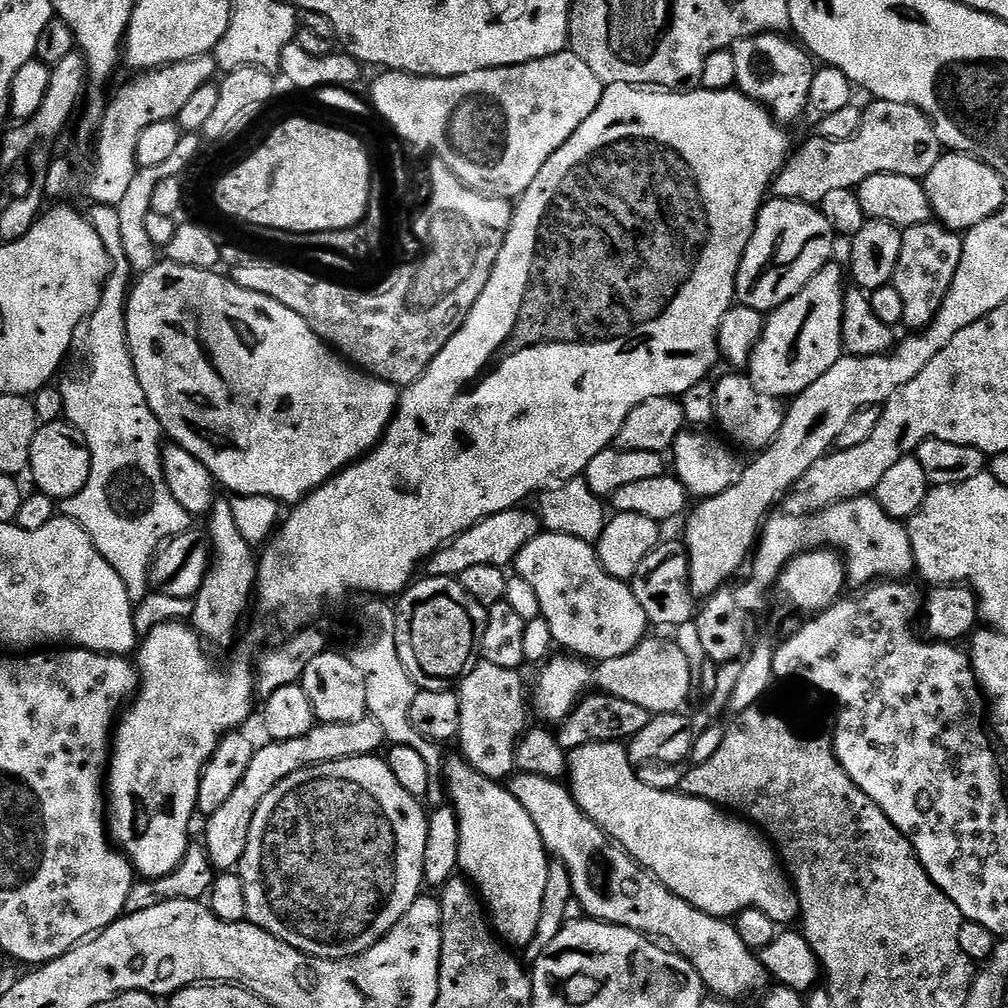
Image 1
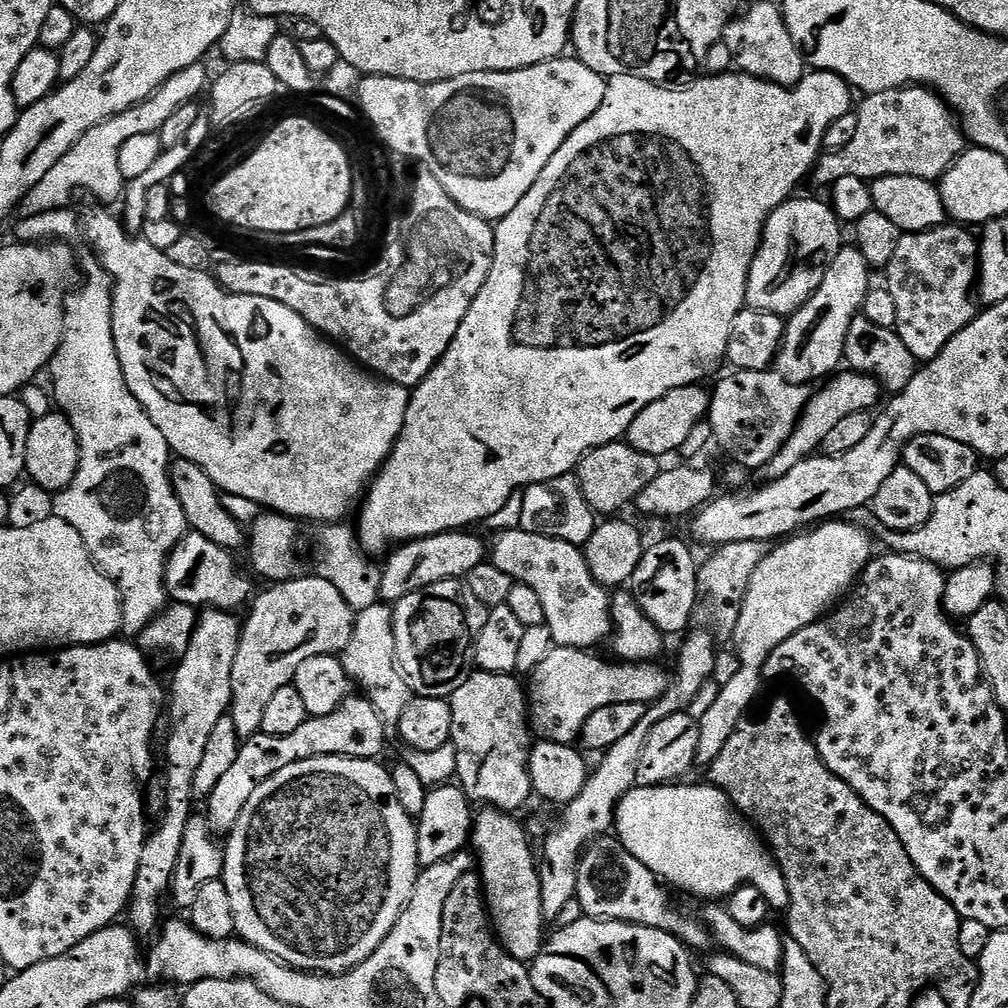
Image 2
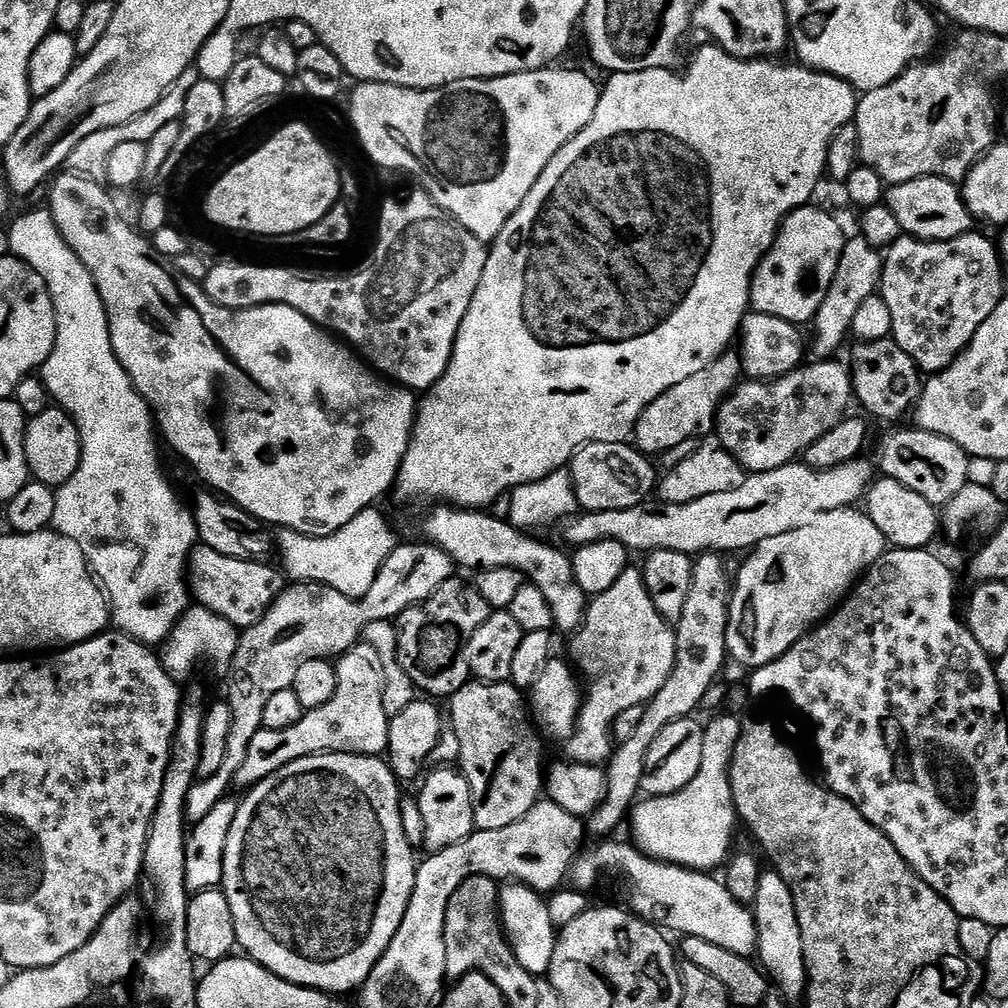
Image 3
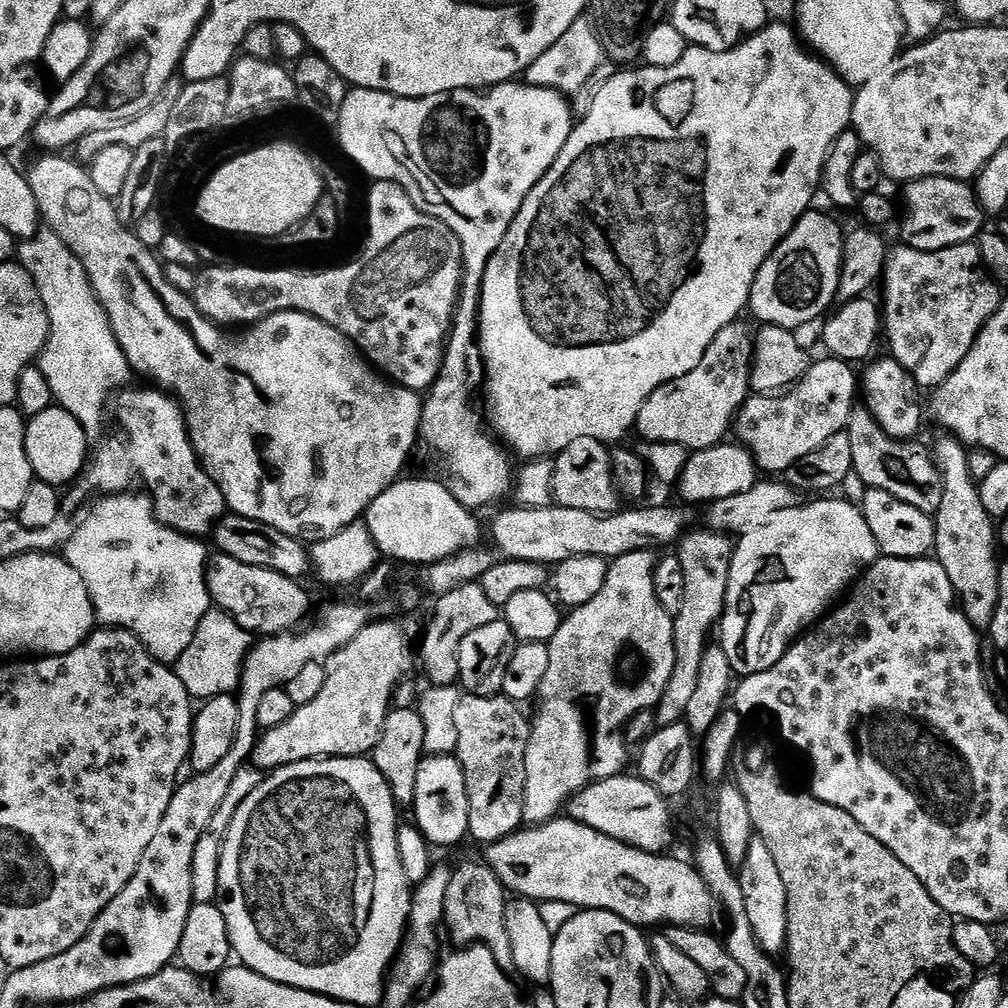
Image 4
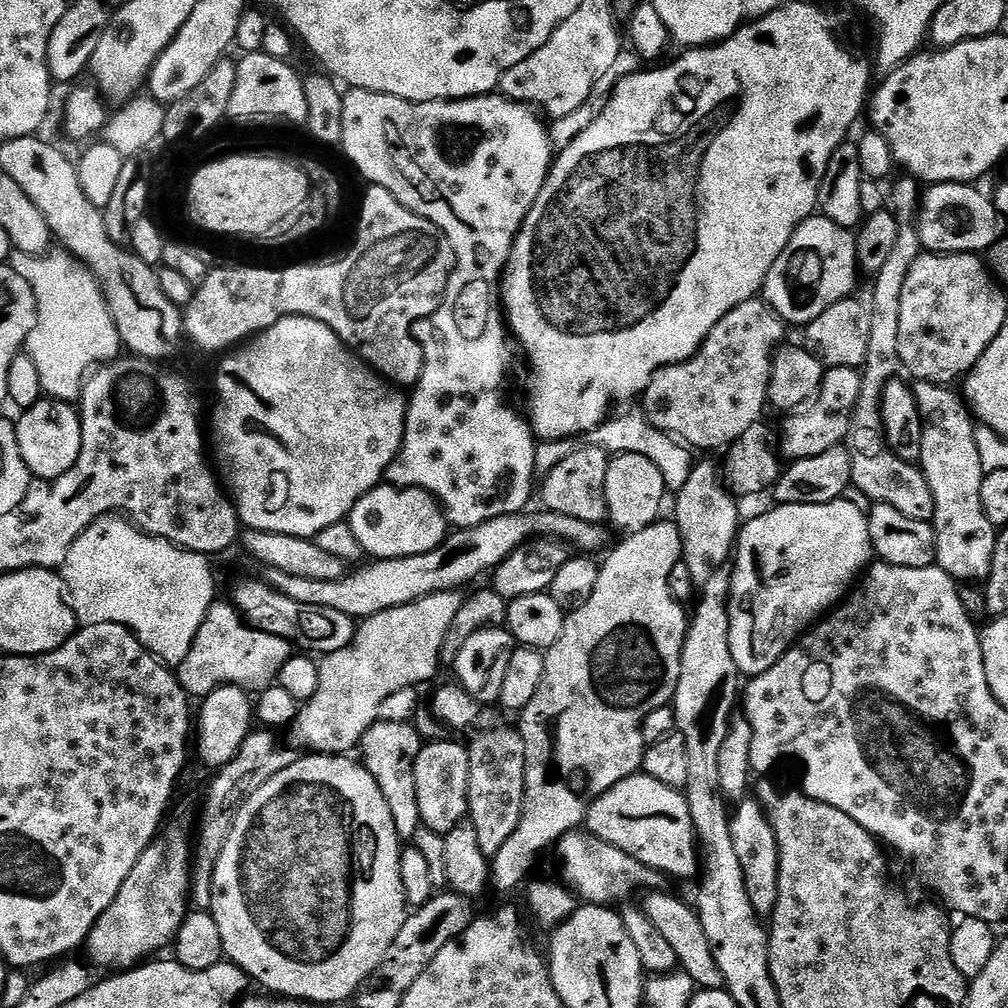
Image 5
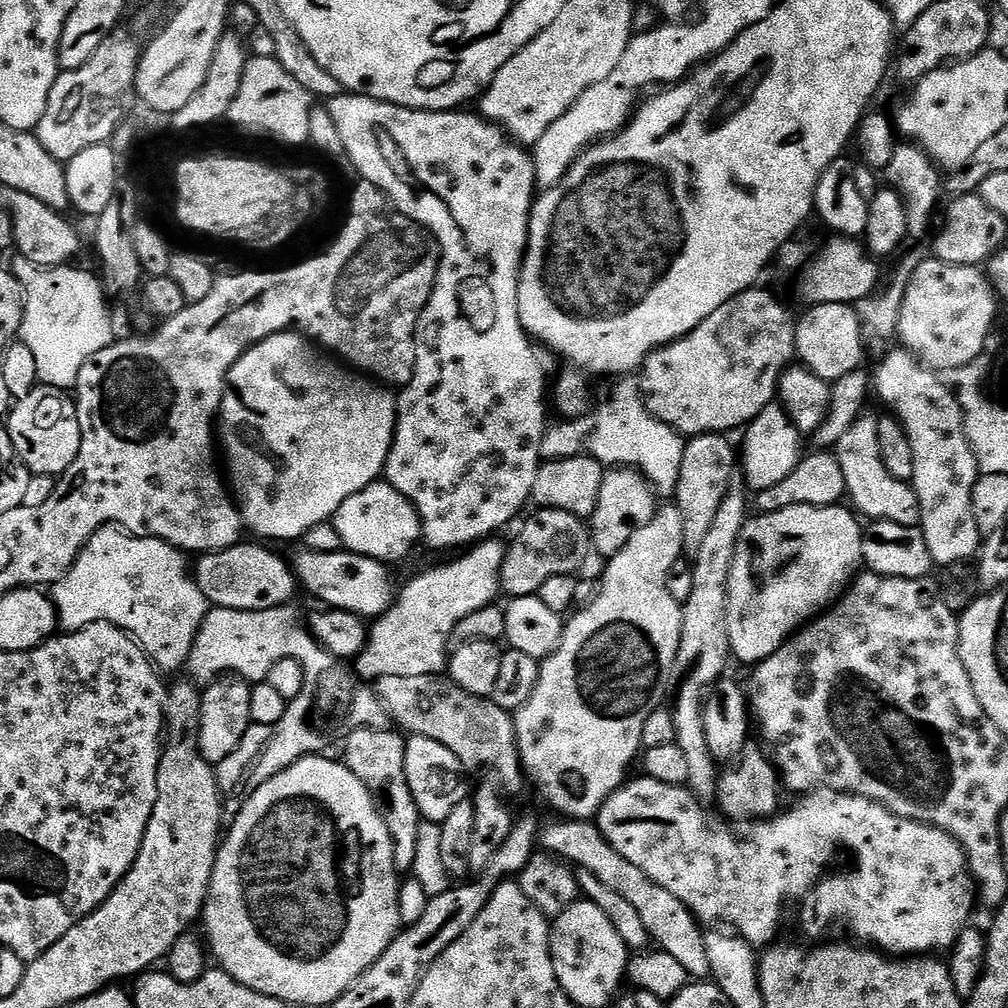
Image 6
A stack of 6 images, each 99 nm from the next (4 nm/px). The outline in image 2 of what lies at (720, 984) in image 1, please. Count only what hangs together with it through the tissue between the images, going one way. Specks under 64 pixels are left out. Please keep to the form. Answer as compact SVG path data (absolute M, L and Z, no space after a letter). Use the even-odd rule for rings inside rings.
M615 835L599 837L580 860L580 885L576 891L576 899L582 902L585 917L594 920L620 920L623 924L641 924L654 930L671 932L692 950L706 947L708 940L710 944L710 933L707 927L699 919L696 921L683 916L672 905L671 898L664 891L666 891L665 885L642 862L638 862L638 858L634 858L634 854L630 854L630 850L626 850Z

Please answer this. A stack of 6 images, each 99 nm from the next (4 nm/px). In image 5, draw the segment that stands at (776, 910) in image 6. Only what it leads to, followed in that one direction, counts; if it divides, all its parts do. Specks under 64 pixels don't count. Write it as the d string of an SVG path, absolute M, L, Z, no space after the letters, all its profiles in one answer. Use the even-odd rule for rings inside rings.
M637 774L615 784L588 808L586 828L602 842L622 850L655 872L688 880L702 864L688 797L683 791Z

